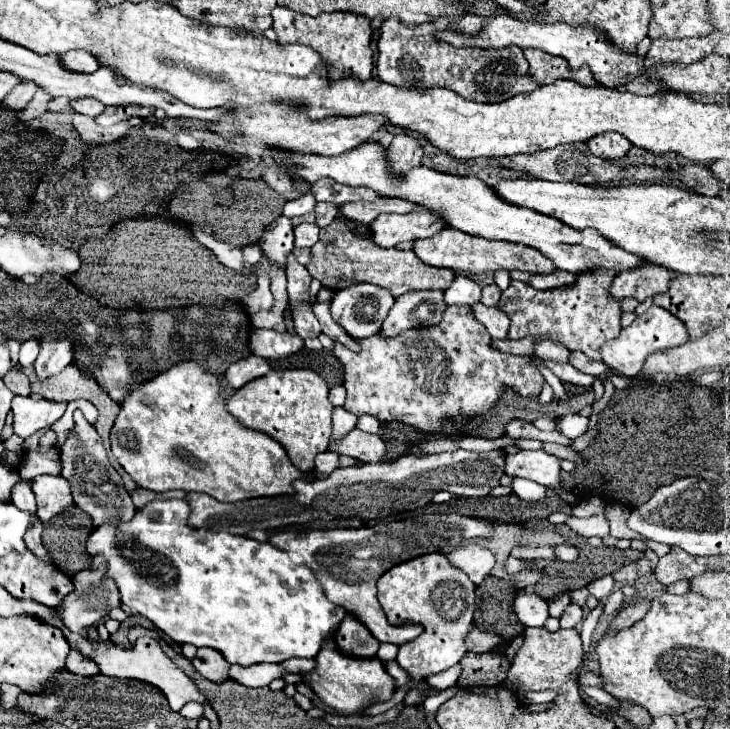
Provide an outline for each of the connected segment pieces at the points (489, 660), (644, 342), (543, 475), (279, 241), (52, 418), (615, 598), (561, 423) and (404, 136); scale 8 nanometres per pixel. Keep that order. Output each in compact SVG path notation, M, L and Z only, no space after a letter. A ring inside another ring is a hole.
M465 653L459 661L463 671L459 677L461 687L475 687L475 685L501 685L507 679L511 669L511 659L503 653Z
M653 305L643 315L639 315L629 327L621 329L619 337L615 337L613 341L605 343L601 347L601 355L603 355L603 363L607 363L619 375L635 377L643 369L643 363L645 363L645 359L649 355L653 355L653 353L657 353L661 349L667 349L667 347L681 345L687 339L689 339L689 333L687 333L683 321L679 321L679 317L675 317L667 309Z
M519 451L513 455L505 457L507 465L505 465L505 473L511 477L523 477L523 479L531 479L539 485L547 485L547 487L555 487L557 495L565 501L569 501L574 507L580 501L577 497L571 497L569 493L559 489L559 459L553 455L547 455L545 451Z
M285 215L277 217L273 225L269 225L259 241L263 253L267 253L275 263L285 267L285 257L293 249L293 221Z
M15 395L13 405L11 405L11 411L15 415L13 431L19 437L27 439L29 435L37 433L39 429L51 427L57 419L61 419L65 409L67 409L65 401L47 401L47 399Z
M621 590L614 591L608 597L604 604L603 613L607 616L614 616L617 614L619 609L622 607L624 595Z
M567 413L557 419L559 433L563 433L569 439L575 439L587 431L587 417L581 417L579 413Z
M409 131L397 135L389 145L389 161L393 173L405 173L407 169L419 165L421 157L423 147L419 145L419 139Z

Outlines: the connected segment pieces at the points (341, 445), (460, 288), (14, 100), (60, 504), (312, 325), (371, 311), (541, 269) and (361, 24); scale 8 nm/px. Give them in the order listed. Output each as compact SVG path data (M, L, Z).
M353 429L345 437L341 437L339 441L331 443L329 449L339 453L339 455L349 455L349 457L365 461L365 463L385 461L383 459L385 443L381 441L381 437L365 433L365 431L359 431L359 429Z
M457 275L451 287L445 291L445 301L449 305L477 305L479 299L481 299L481 285L463 275Z
M23 81L23 83L19 83L19 85L5 97L3 103L5 103L11 111L25 109L25 105L33 99L33 95L35 95L37 89L39 89L39 87L35 87L33 81Z
M39 475L33 481L33 493L37 499L37 515L41 521L71 511L75 507L69 483L57 475Z
M303 301L301 307L291 309L291 315L293 315L293 321L295 321L295 331L301 339L317 337L321 333L321 325L319 325L317 317L313 315L309 301Z
M355 283L335 293L331 315L351 337L365 339L381 329L393 305L395 299L389 289L373 283Z
M447 227L443 233L429 237L429 239L417 239L413 243L415 255L425 263L425 265L435 265L435 267L445 267L451 271L463 271L463 273L485 273L485 271L497 271L497 269L519 269L519 271L529 271L529 273L549 273L555 269L551 261L547 261L539 251L519 245L519 243L507 243L507 241L495 241L495 239L483 239L475 237L469 233L463 233L459 229Z
M283 5L273 9L273 31L277 33L277 43L299 43L315 49L323 63L327 65L327 75L331 79L337 77L357 77L367 81L373 73L373 49L371 49L371 19L357 13L347 11L333 11L323 13L319 17L307 17Z

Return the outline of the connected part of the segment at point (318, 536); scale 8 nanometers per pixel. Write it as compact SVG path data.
M435 513L435 515L421 515L419 519L403 519L393 523L379 523L375 527L361 527L361 529L311 529L307 533L301 531L269 531L269 543L287 551L293 563L307 565L315 569L317 579L323 587L323 593L335 605L349 609L359 621L367 625L367 629L385 643L403 645L413 641L423 633L421 625L391 625L387 615L383 613L377 601L377 579L389 571L393 565L409 561L413 557L433 553L433 551L447 551L459 547L465 539L491 537L491 523L483 519L465 517L459 513Z

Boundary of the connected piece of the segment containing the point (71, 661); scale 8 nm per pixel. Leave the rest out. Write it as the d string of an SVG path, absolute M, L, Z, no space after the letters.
M71 649L69 651L65 665L67 665L69 671L73 671L77 675L83 675L83 677L91 677L91 675L99 673L99 665L95 665L95 661L85 657L79 649Z

